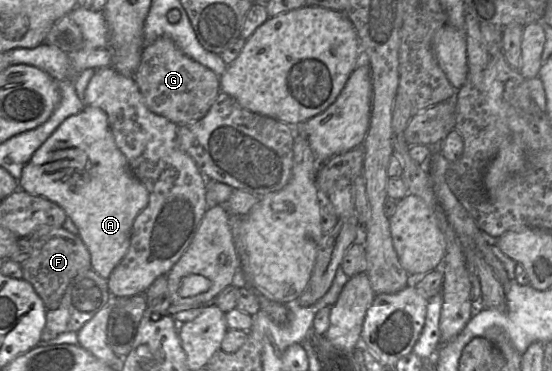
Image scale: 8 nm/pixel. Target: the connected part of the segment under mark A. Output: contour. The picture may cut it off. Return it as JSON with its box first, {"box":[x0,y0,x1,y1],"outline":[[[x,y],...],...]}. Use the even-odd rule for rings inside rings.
{"box":[18,106,149,280],"outline":[[[84,106],[78,114],[59,125],[23,167],[18,183],[23,191],[55,202],[65,211],[90,253],[91,268],[106,280],[127,253],[134,220],[149,202],[147,188],[133,174],[126,157],[115,143],[106,113],[93,106]]]}

